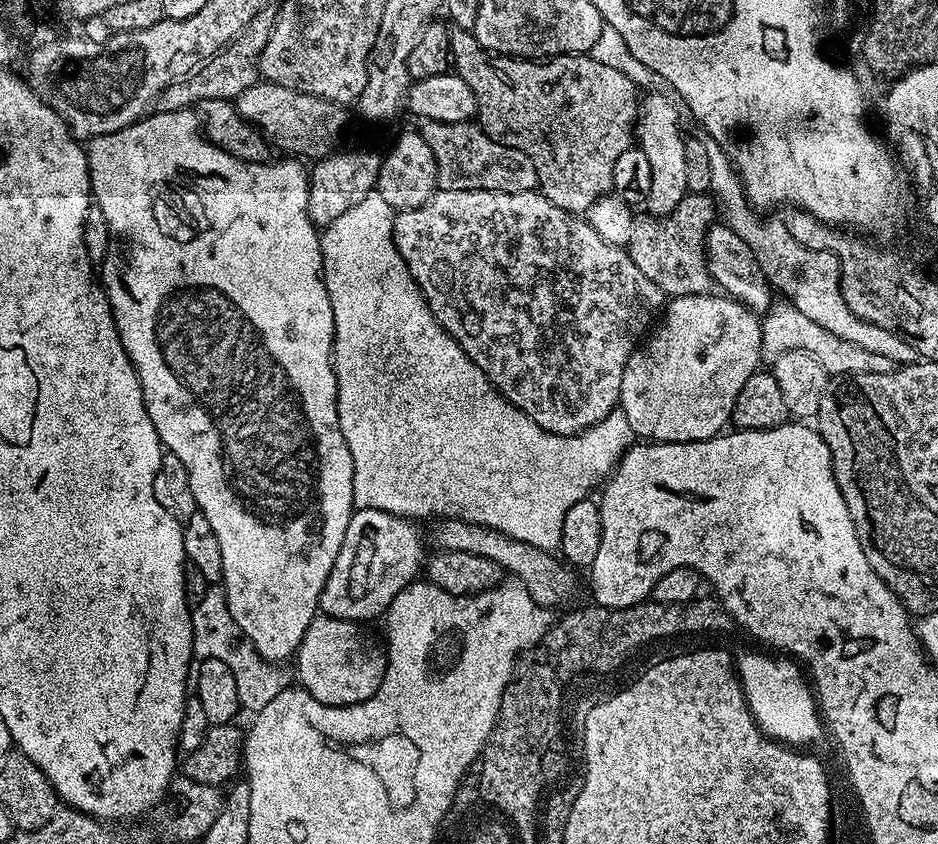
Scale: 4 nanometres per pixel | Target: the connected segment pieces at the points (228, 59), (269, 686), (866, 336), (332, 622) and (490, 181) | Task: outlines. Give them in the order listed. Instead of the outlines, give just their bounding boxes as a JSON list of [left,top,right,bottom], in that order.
[[154,6,277,112],[192,586,290,714],[704,139,917,366],[294,614,388,708],[418,120,538,192]]

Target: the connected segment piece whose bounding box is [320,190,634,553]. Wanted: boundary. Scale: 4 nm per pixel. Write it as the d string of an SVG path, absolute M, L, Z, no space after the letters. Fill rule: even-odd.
M375 190L366 194L358 206L352 207L346 214L334 218L330 226L323 229L320 237L320 253L324 256L324 285L330 298L330 306L334 310L334 330L336 337L332 340L332 368L336 372L336 409L338 410L338 426L342 430L342 438L346 438L346 446L350 450L350 458L354 462L354 498L356 508L373 508L389 512L395 516L417 518L456 517L469 523L500 531L512 539L521 540L530 546L541 548L548 553L555 553L560 546L562 518L566 518L566 510L574 506L574 502L585 499L596 483L612 475L612 469L620 462L620 457L632 447L634 433L623 410L611 412L602 422L579 432L577 436L559 436L542 430L522 410L518 410L506 397L499 392L486 378L486 374L458 346L458 342L447 330L440 326L434 314L428 309L420 288L414 282L404 259L398 254L396 244L392 241L392 222L394 209L388 205Z

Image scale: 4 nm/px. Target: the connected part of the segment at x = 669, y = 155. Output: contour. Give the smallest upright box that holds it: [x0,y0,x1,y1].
[635,94,689,216]

